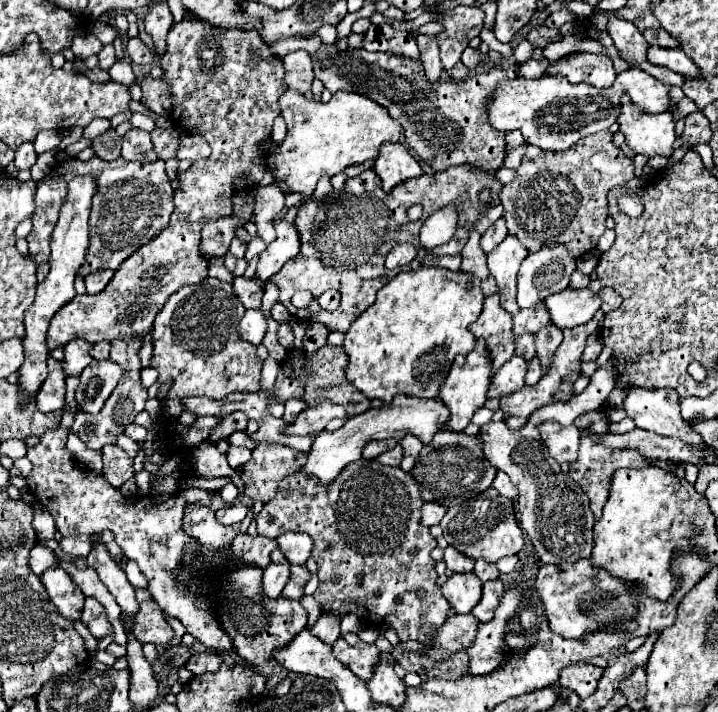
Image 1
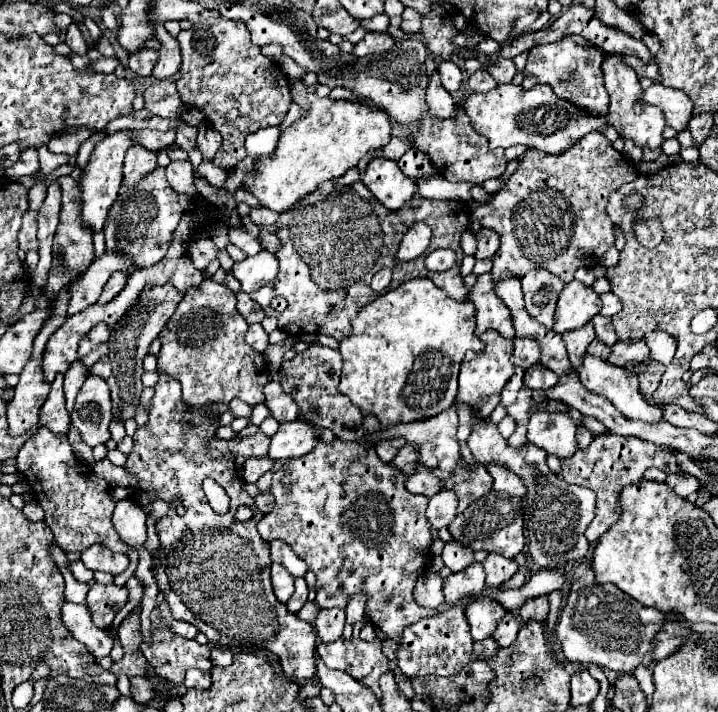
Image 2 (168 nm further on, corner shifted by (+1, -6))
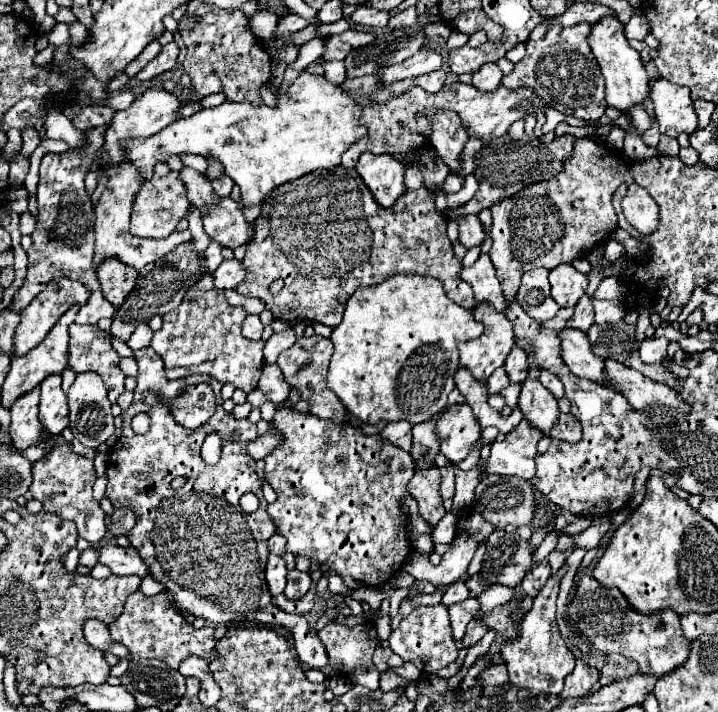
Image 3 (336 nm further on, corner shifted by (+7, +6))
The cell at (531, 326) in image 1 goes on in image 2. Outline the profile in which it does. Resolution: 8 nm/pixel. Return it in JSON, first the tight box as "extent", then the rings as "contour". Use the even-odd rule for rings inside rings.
{"extent":[513,336,539,370],"contour":[[[533,336],[513,340],[513,364],[527,370],[539,362],[539,344]]]}

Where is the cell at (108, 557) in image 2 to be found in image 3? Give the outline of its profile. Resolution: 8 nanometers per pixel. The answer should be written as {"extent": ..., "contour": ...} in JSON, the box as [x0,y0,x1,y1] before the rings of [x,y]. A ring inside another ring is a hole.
{"extent":[99,544,149,576],"contour":[[[107,544],[99,548],[99,562],[109,566],[115,576],[149,576],[149,566],[141,560],[139,552],[131,546],[121,548],[117,544]]]}

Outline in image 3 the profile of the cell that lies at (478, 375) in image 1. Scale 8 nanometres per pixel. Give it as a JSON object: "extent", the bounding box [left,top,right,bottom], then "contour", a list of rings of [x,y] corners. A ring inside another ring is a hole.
{"extent":[459,304,515,382],"contour":[[[477,304],[473,314],[477,322],[485,324],[485,332],[477,340],[461,344],[459,366],[469,368],[477,380],[487,382],[487,378],[505,364],[515,346],[513,324],[503,312],[497,312],[493,304]]]}

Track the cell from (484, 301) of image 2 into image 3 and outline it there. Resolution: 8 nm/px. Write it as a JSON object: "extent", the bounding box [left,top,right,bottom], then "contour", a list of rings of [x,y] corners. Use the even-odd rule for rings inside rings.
{"extent":[461,254,505,312],"contour":[[[481,254],[479,260],[461,270],[461,280],[469,282],[475,292],[475,302],[491,302],[499,312],[505,310],[505,298],[501,292],[501,284],[495,276],[493,262],[489,260],[489,254]]]}

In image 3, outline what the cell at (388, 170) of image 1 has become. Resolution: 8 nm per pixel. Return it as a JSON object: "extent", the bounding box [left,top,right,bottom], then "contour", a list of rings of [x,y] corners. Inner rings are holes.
{"extent":[355,152,405,208],"contour":[[[363,152],[355,168],[363,178],[365,186],[371,190],[375,202],[383,208],[391,208],[397,202],[397,198],[405,192],[405,184],[403,184],[405,166],[399,164],[389,154],[375,156]]]}

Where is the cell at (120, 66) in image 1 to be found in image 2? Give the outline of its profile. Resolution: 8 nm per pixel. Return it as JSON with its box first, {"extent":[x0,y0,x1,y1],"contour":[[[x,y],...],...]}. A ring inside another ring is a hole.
{"extent":[90,57,119,74],"contour":[[[100,57],[96,61],[90,62],[90,68],[97,73],[111,74],[114,73],[116,66],[119,64],[119,61],[116,57],[107,58]]]}

